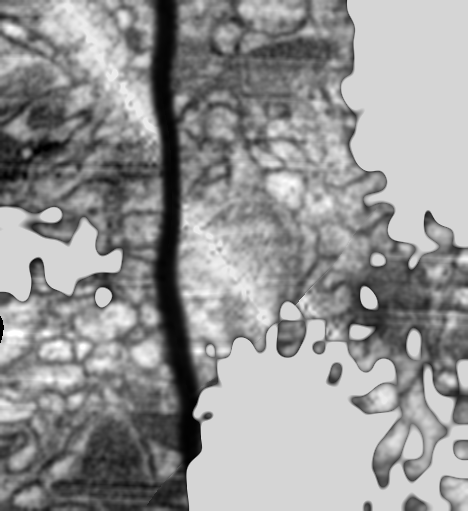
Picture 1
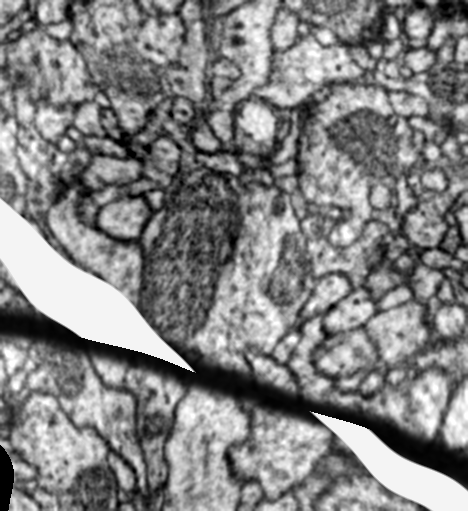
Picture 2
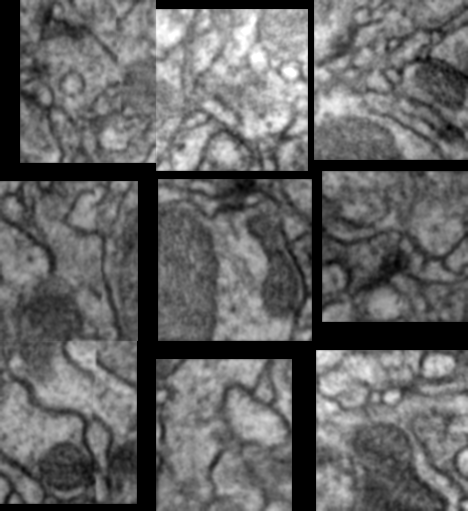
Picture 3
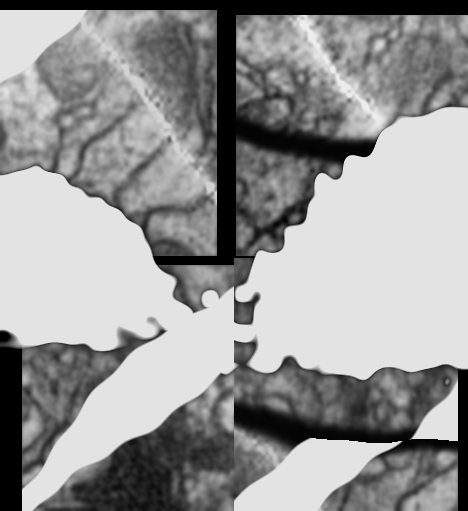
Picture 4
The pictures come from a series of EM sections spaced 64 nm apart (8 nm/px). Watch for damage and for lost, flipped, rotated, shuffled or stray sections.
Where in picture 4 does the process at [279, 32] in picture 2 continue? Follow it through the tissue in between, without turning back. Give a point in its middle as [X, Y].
[412, 19]

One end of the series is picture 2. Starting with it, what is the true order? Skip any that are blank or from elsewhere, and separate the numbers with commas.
2, 3, 4, 1

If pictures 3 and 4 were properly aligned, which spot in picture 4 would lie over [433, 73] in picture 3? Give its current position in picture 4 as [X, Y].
[260, 109]

